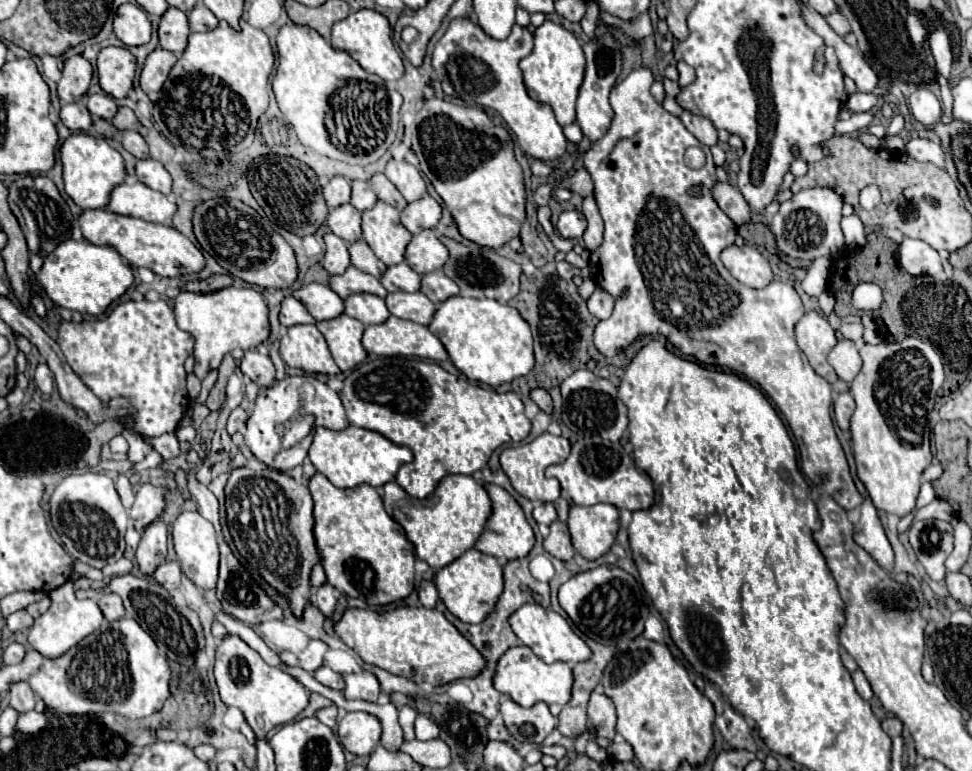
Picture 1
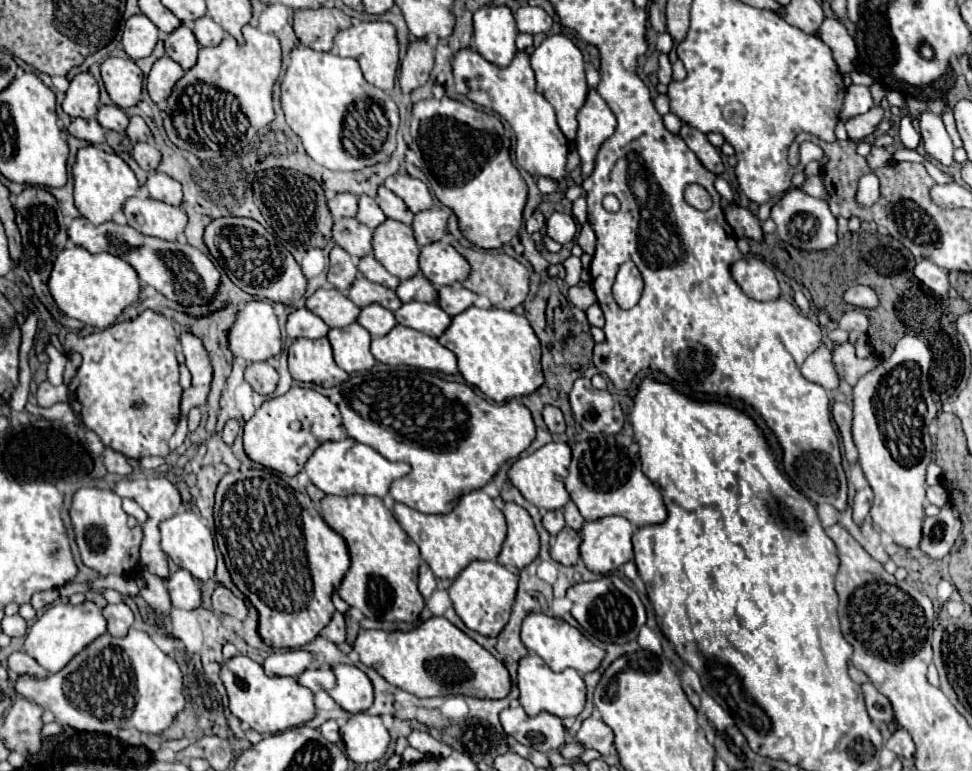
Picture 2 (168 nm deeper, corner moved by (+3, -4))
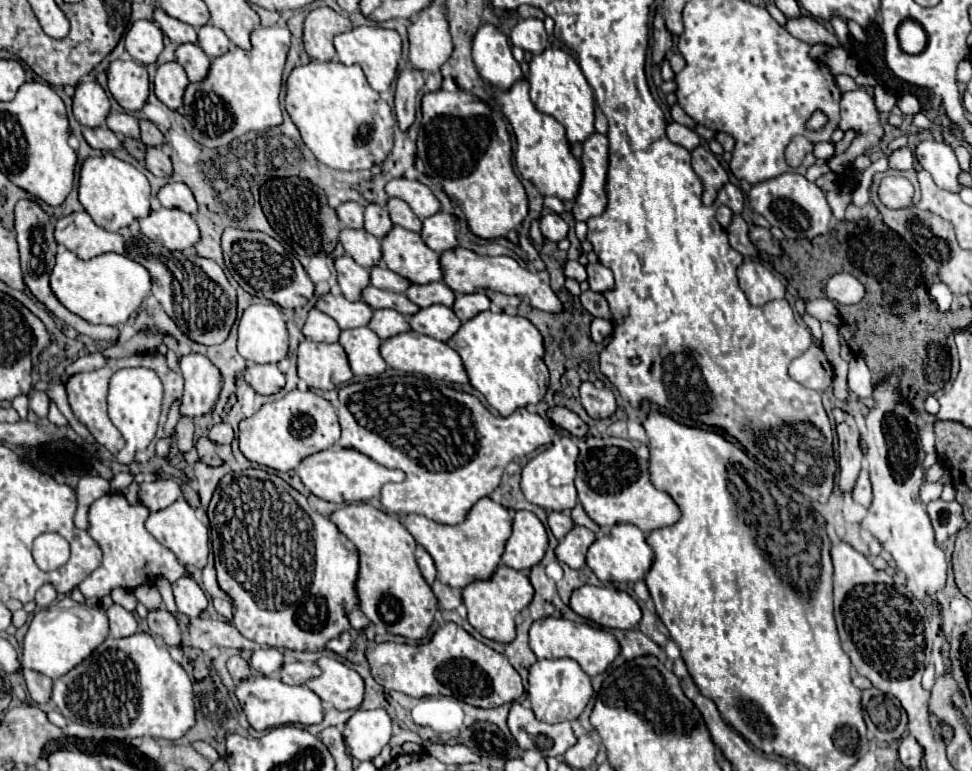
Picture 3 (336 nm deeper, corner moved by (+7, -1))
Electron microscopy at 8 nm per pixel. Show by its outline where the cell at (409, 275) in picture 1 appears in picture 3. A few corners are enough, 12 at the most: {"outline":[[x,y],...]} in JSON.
{"outline":[[444,283],[412,285],[408,299],[420,307],[452,307],[456,293]]}

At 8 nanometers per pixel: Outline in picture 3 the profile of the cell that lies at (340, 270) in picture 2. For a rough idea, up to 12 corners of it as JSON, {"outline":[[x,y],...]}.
{"outline":[[348,255],[336,259],[338,283],[348,301],[360,301],[370,271]]}

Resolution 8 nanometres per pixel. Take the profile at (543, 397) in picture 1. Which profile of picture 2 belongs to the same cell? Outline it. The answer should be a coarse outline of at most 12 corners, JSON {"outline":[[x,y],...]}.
{"outline":[[544,406],[542,416],[548,430],[562,434],[566,422],[556,406]]}

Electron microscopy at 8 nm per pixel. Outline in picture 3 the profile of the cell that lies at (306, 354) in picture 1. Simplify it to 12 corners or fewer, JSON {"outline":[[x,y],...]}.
{"outline":[[302,341],[298,375],[336,389],[354,373],[340,343]]}

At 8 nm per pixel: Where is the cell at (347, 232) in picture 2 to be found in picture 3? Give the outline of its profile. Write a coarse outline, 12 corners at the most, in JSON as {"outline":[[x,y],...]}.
{"outline":[[344,229],[346,255],[366,269],[382,259],[380,239],[366,229]]}

